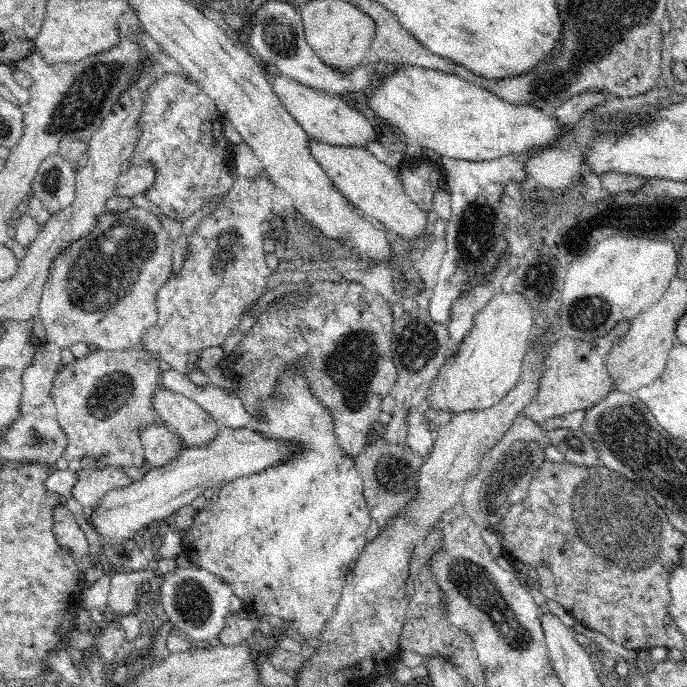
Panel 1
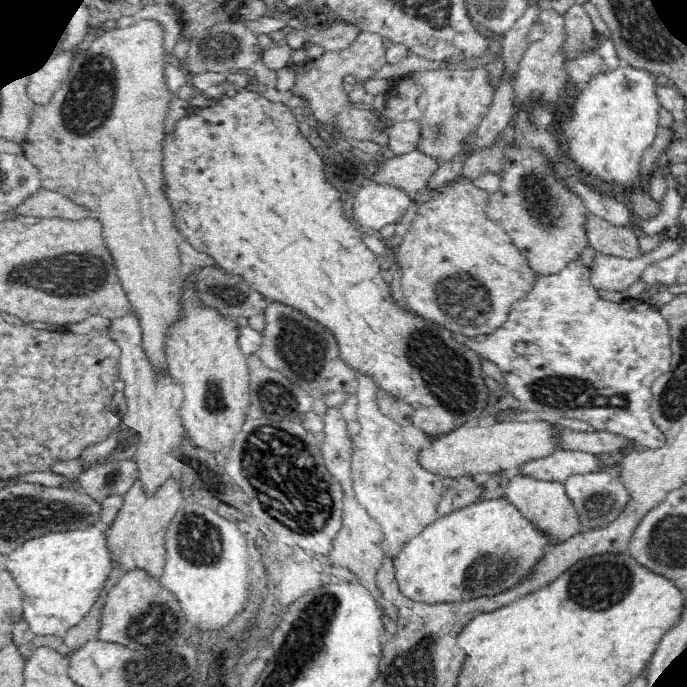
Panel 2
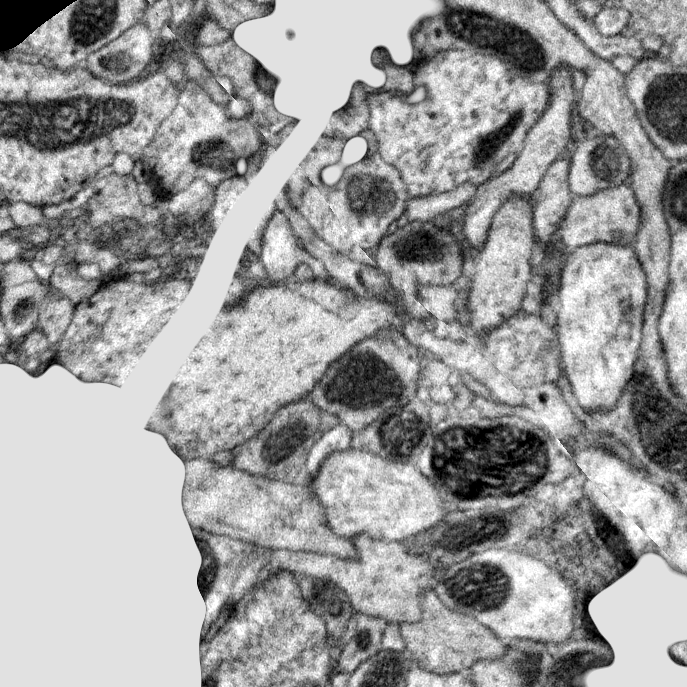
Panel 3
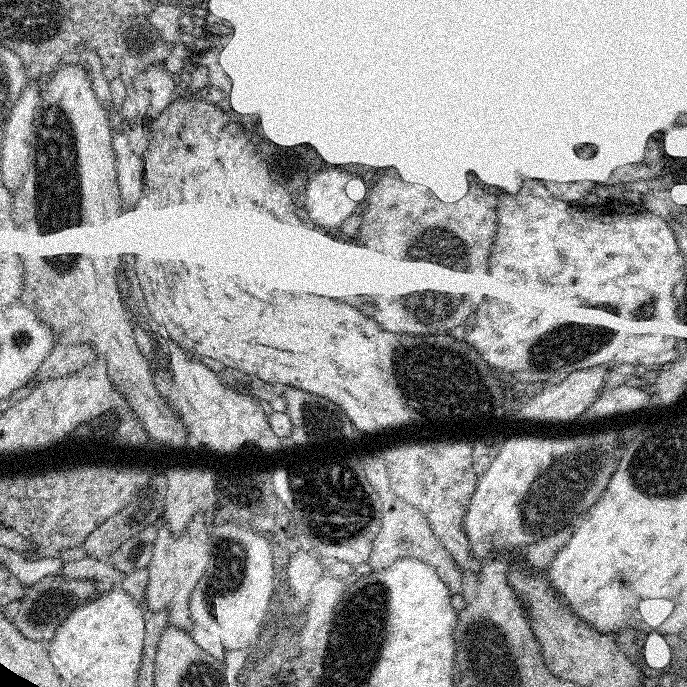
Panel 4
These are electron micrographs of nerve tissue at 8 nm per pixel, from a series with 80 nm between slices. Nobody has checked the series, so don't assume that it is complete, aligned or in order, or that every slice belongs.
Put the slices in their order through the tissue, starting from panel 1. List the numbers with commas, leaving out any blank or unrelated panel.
1, 3, 2, 4

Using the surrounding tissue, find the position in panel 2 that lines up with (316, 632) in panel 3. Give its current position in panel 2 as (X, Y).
(106, 424)

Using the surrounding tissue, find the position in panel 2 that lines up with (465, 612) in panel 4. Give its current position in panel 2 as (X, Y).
(397, 649)

